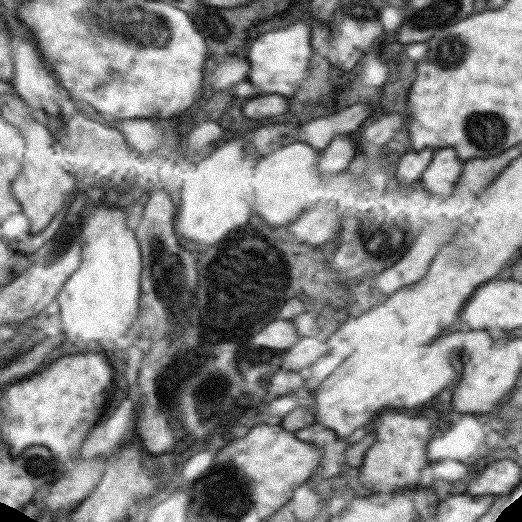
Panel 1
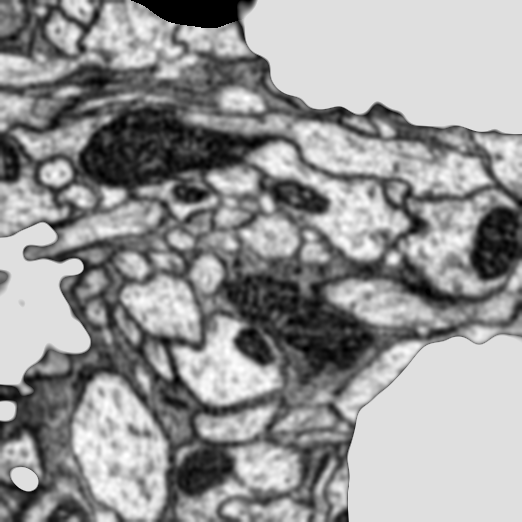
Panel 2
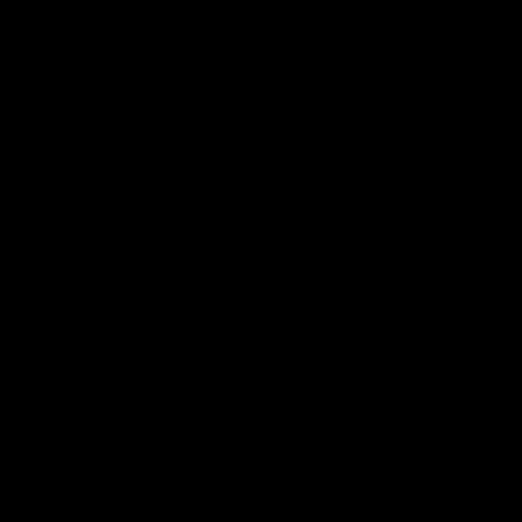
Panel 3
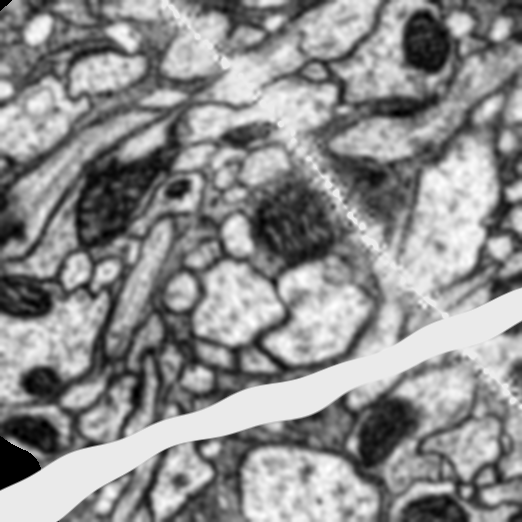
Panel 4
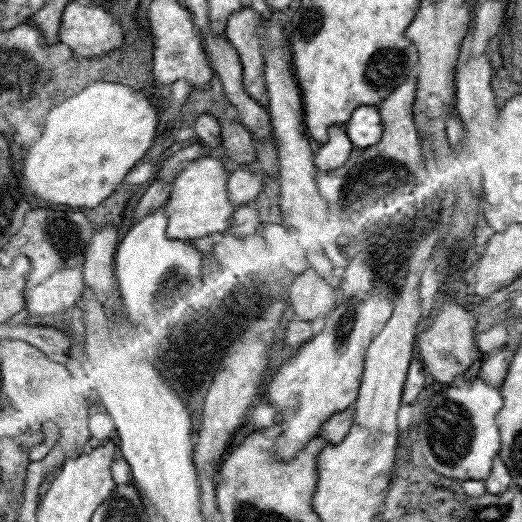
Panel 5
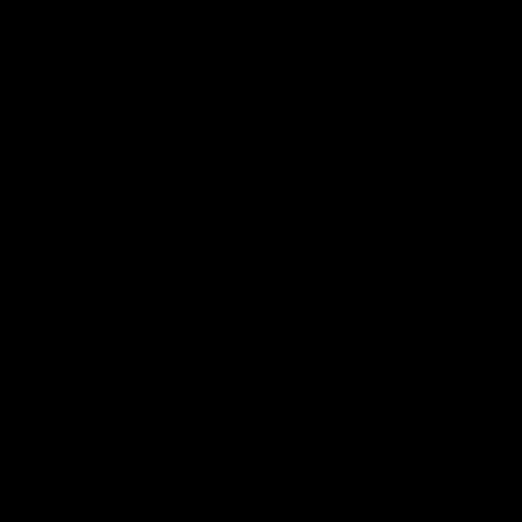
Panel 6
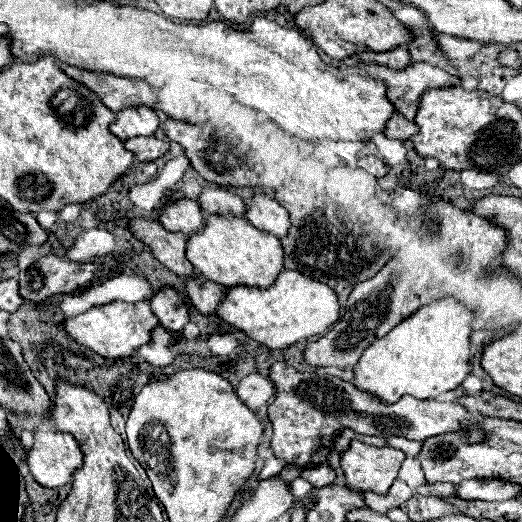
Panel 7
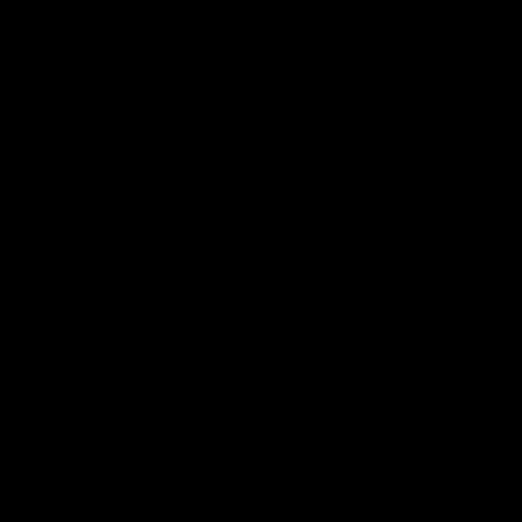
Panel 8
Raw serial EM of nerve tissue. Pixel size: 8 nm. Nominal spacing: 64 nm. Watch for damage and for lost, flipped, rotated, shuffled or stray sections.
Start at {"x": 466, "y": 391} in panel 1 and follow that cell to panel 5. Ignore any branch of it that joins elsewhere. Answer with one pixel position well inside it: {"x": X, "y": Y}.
{"x": 509, "y": 253}

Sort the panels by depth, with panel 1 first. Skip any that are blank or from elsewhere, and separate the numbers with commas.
1, 7, 4, 2, 5

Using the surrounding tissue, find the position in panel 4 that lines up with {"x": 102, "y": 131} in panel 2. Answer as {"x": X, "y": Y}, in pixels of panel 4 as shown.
{"x": 78, "y": 206}

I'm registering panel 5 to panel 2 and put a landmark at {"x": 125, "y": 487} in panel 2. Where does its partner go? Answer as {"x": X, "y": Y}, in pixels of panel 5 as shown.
{"x": 56, "y": 152}

